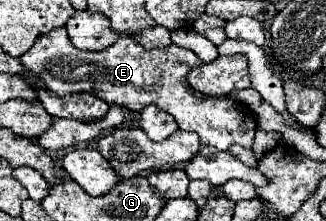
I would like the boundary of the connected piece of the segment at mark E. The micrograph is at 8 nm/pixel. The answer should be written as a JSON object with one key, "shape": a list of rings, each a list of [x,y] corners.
{"shape":[[[58,27],[42,37],[20,57],[26,73],[22,73],[22,79],[34,87],[34,81],[42,81],[44,89],[54,95],[70,95],[70,93],[94,93],[100,99],[108,101],[110,105],[124,105],[132,111],[142,111],[146,105],[156,105],[170,113],[178,127],[182,131],[196,131],[200,135],[200,155],[202,157],[214,157],[220,151],[228,151],[230,145],[244,145],[246,149],[252,149],[254,145],[254,133],[256,133],[256,119],[246,105],[238,105],[236,101],[226,101],[226,97],[196,97],[196,93],[190,89],[186,81],[186,73],[190,69],[196,69],[202,61],[196,53],[182,49],[178,45],[170,45],[166,49],[144,49],[140,43],[136,43],[130,35],[122,33],[120,39],[110,45],[104,51],[78,51],[66,33],[64,27]]]}

